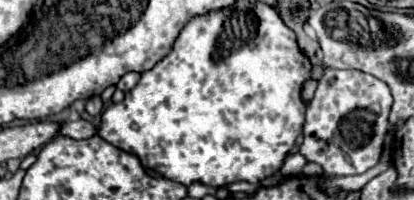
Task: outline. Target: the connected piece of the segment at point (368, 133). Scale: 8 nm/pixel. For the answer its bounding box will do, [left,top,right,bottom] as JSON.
[300,69,392,177]

